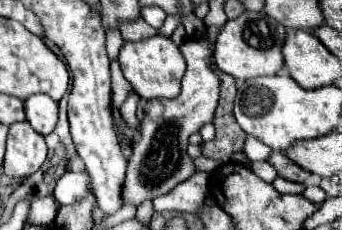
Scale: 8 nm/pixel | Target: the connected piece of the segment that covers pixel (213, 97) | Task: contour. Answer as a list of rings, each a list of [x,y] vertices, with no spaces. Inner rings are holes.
[[[206,27],[198,37],[186,37],[180,51],[186,59],[186,73],[181,80],[181,91],[174,99],[150,99],[144,105],[142,137],[134,143],[128,159],[128,171],[124,181],[124,201],[140,205],[144,199],[160,197],[172,191],[178,183],[186,181],[194,173],[192,159],[186,155],[188,135],[198,133],[202,125],[212,123],[220,97],[220,77],[212,71],[214,39],[218,27]]]

